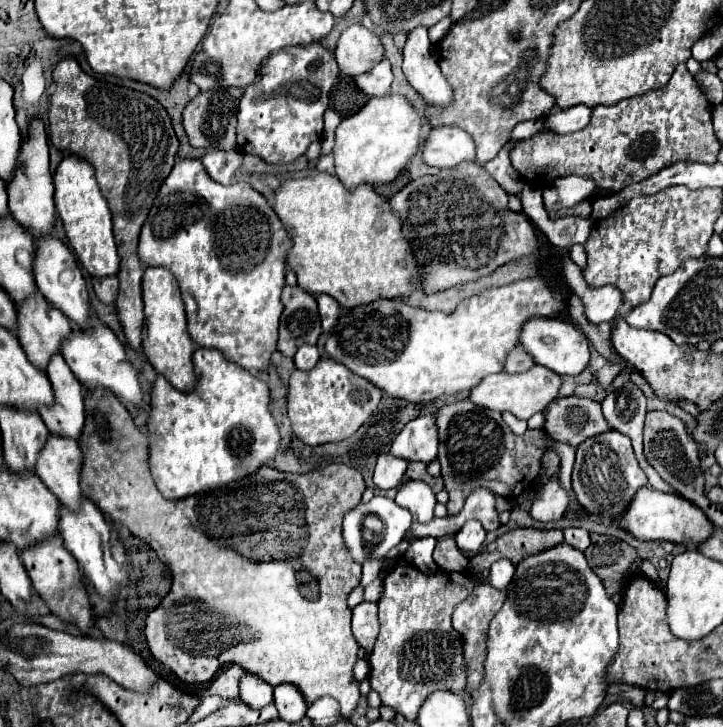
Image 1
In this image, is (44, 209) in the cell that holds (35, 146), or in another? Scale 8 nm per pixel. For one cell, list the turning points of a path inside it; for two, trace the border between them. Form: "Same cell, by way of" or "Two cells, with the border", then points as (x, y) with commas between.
Same cell, by way of (39, 204)

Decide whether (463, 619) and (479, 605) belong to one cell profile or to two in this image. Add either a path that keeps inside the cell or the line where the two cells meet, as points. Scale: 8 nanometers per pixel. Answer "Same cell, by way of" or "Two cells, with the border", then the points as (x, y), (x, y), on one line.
Same cell, by way of (472, 613)

